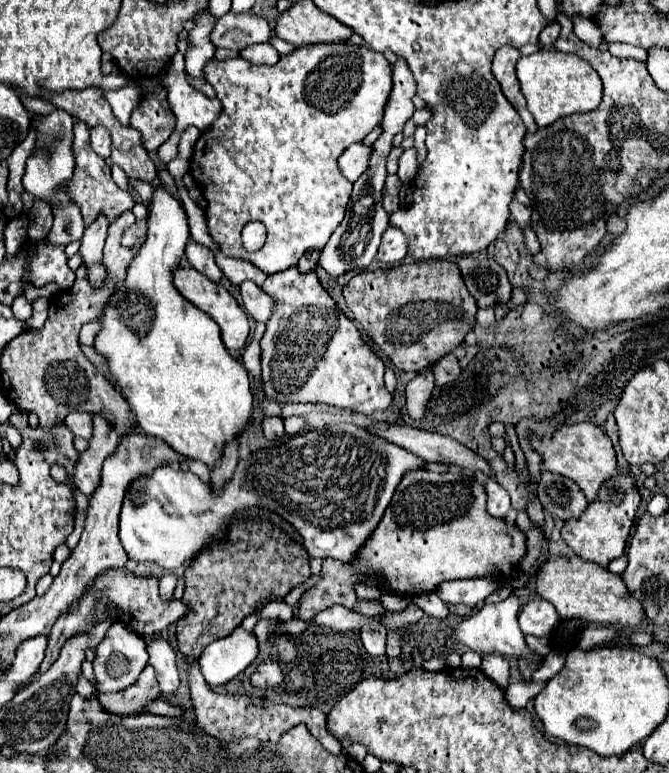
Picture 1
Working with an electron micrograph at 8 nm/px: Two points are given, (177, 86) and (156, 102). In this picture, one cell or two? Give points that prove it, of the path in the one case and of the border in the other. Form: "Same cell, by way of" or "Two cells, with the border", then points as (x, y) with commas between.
Two cells, with the border (157, 152), (158, 148), (172, 135), (176, 125), (176, 117), (168, 104), (167, 90), (163, 87)

